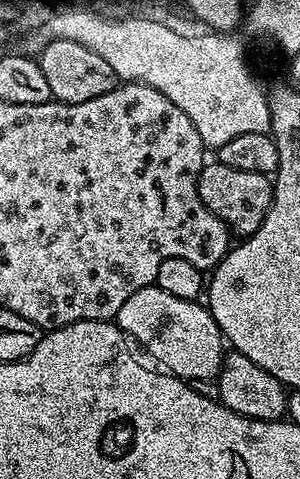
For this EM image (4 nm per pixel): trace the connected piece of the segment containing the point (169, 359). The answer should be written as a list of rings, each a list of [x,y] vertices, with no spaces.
[[[155,284],[146,288],[138,288],[122,308],[118,308],[114,319],[136,342],[141,342],[148,349],[148,354],[156,362],[161,362],[170,373],[176,374],[180,380],[196,380],[192,378],[215,379],[220,373],[220,366],[224,363],[226,353],[226,339],[218,328],[214,316],[209,312],[207,305],[199,301],[178,300],[178,296],[170,296],[170,292],[162,292]]]

